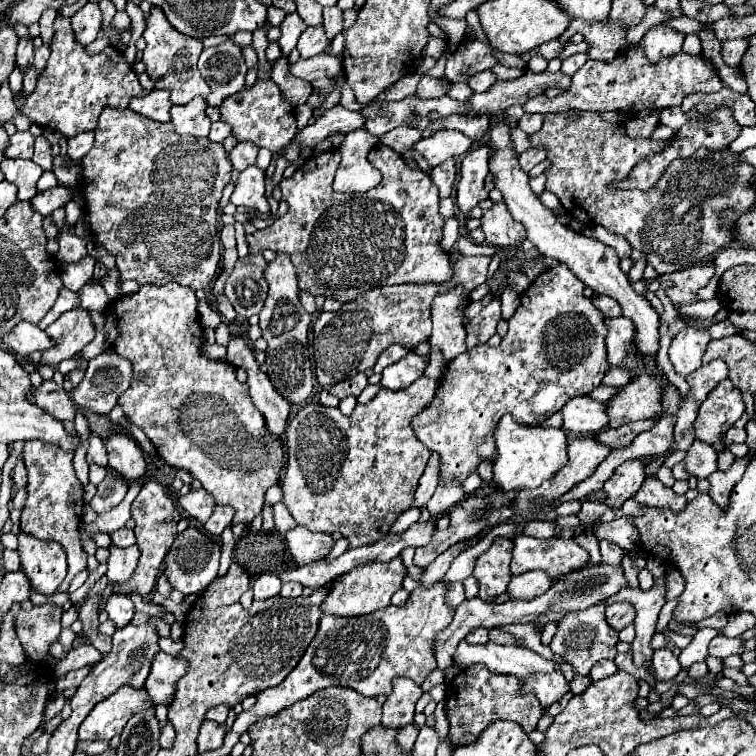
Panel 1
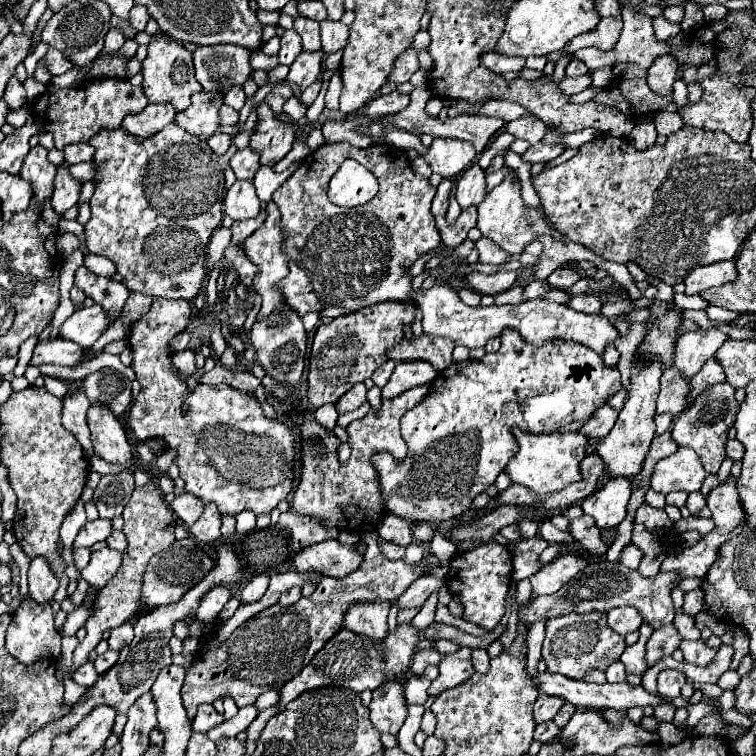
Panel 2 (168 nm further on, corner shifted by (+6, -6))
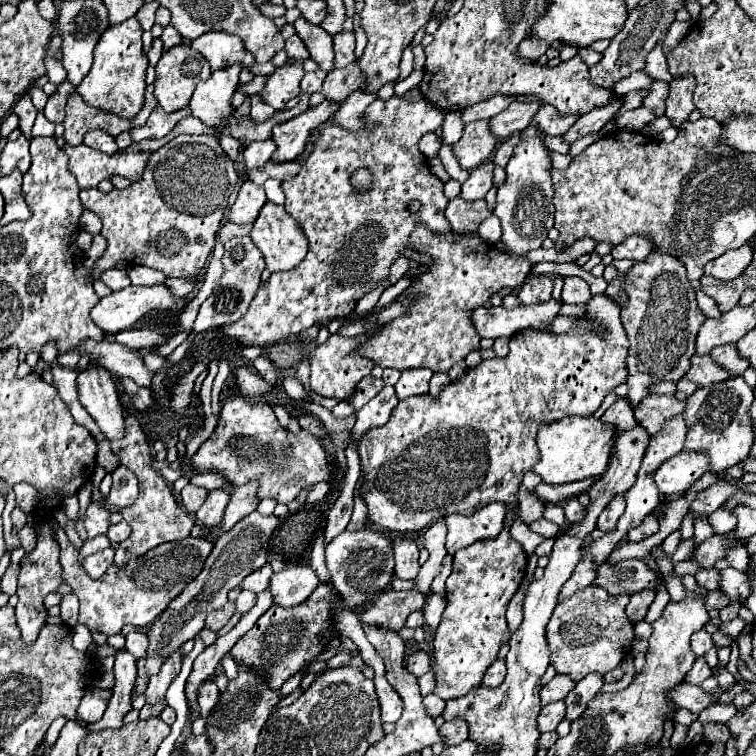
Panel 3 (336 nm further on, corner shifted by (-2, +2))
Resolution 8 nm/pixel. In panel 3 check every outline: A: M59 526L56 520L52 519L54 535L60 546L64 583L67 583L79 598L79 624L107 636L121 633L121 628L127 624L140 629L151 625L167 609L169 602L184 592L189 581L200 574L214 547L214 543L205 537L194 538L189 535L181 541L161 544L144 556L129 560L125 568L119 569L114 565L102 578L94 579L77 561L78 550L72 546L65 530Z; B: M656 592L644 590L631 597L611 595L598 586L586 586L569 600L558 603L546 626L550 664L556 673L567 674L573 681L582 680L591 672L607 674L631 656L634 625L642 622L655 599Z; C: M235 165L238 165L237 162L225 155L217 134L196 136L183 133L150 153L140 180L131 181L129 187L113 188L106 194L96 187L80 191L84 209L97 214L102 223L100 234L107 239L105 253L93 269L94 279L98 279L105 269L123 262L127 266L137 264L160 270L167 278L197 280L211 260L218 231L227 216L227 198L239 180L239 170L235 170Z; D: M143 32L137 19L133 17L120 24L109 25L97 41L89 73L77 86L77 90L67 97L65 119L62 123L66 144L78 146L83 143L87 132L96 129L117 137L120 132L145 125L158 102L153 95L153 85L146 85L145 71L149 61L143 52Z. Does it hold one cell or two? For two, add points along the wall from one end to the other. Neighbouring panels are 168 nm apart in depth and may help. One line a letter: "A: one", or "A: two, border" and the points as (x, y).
A: one
B: two, border (630, 597), (624, 611), (626, 617), (634, 624)
C: one
D: two, border (146, 85), (143, 102), (136, 114), (131, 117), (91, 105), (76, 90)

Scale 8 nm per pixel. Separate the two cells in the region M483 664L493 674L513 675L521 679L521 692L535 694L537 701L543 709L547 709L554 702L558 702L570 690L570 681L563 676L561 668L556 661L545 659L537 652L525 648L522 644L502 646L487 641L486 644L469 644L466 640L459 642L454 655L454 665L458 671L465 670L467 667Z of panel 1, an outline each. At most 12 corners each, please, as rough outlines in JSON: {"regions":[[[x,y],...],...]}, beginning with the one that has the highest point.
{"regions":[[[463,639],[454,665],[483,664],[493,674],[520,679],[561,670],[520,643],[476,645]],[[562,671],[532,673],[521,692],[535,694],[543,709],[570,690]]]}

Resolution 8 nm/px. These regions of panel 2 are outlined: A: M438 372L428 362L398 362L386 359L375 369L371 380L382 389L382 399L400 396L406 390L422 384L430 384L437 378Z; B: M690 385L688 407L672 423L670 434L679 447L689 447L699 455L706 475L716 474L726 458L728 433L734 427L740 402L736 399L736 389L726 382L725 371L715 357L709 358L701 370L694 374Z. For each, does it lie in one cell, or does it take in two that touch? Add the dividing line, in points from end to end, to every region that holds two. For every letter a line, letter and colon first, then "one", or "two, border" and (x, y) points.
A: two, border (396, 363), (390, 376), (382, 389)
B: two, border (725, 382), (713, 383), (688, 405)

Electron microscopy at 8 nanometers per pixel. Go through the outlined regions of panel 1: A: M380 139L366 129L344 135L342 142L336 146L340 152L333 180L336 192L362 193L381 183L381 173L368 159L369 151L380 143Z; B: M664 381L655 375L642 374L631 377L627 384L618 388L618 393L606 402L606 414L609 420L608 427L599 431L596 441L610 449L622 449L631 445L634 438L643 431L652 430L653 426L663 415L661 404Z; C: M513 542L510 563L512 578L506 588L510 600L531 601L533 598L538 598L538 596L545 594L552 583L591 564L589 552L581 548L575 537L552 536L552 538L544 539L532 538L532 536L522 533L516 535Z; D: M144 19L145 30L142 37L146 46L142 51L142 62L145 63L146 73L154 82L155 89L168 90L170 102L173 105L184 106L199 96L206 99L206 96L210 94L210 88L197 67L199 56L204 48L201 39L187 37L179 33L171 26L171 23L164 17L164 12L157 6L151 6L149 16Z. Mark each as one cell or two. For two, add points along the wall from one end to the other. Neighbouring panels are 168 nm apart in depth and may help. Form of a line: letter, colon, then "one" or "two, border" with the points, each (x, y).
A: one
B: two, border (659, 415), (656, 414), (651, 418), (628, 422), (617, 427), (608, 427)
C: two, border (512, 576), (532, 569), (540, 569), (548, 575), (552, 582)
D: one

